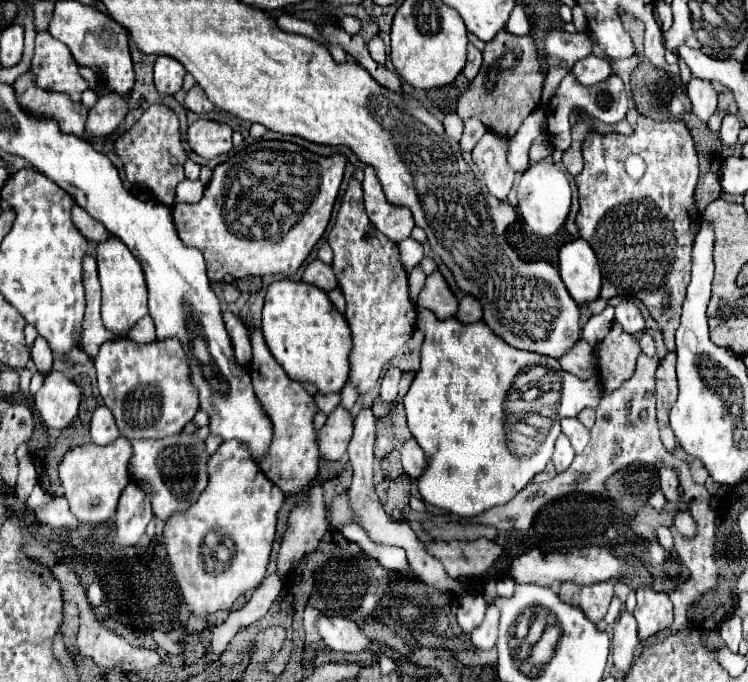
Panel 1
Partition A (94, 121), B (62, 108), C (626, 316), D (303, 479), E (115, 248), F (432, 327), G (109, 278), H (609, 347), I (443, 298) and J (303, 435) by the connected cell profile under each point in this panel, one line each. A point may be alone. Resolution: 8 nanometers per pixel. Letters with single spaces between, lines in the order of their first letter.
A
B
C
D J
E G
F
H
I

